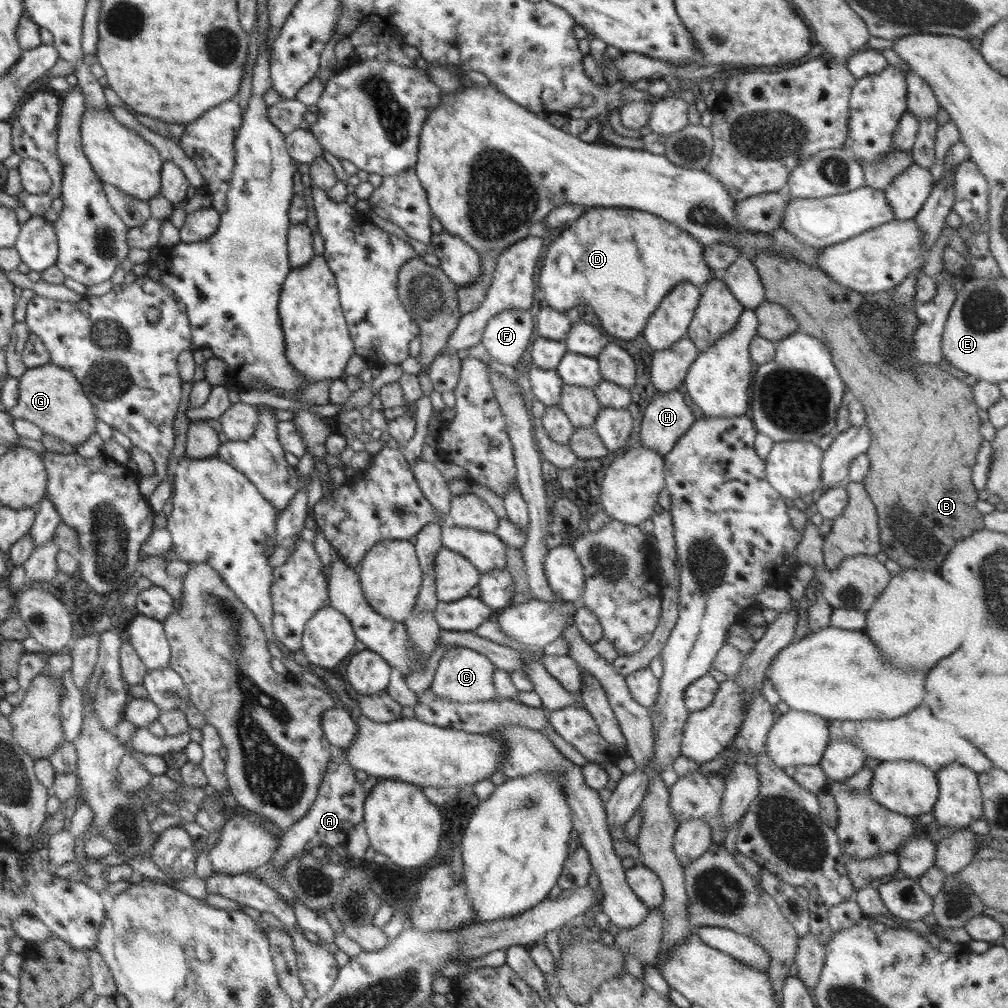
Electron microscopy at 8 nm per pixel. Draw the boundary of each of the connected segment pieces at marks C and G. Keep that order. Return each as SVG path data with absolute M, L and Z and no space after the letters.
M450 647L439 660L439 666L429 690L450 702L475 703L494 700L497 697L497 690L493 683L494 669L492 661L483 654L466 647Z
M50 363L27 368L19 378L18 386L18 402L14 408L7 410L7 414L13 420L28 420L36 424L44 434L56 436L72 446L79 446L96 433L98 418L94 415L94 407L71 372Z

